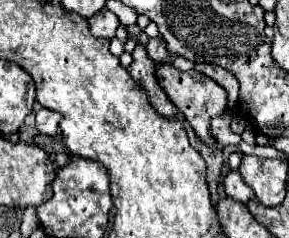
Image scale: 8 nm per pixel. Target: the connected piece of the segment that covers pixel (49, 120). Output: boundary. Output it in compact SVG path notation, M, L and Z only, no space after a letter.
M40 109L36 113L36 129L44 135L56 135L58 131L58 121L62 119L60 113L50 111L50 109Z

